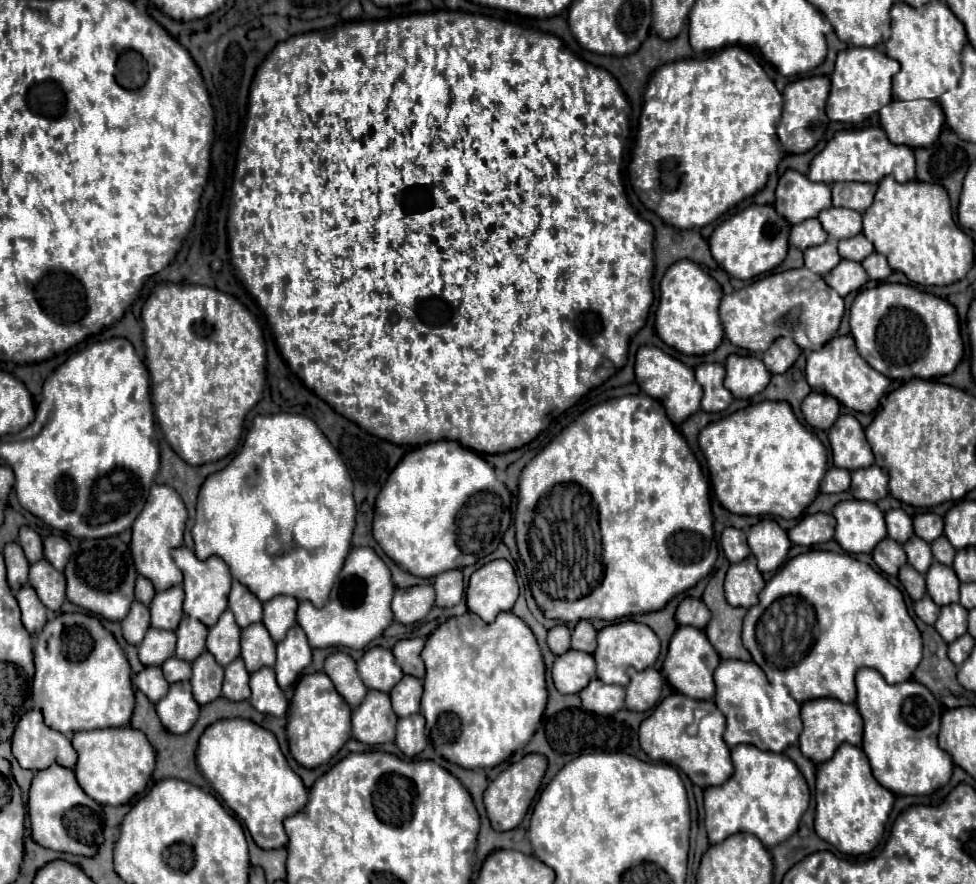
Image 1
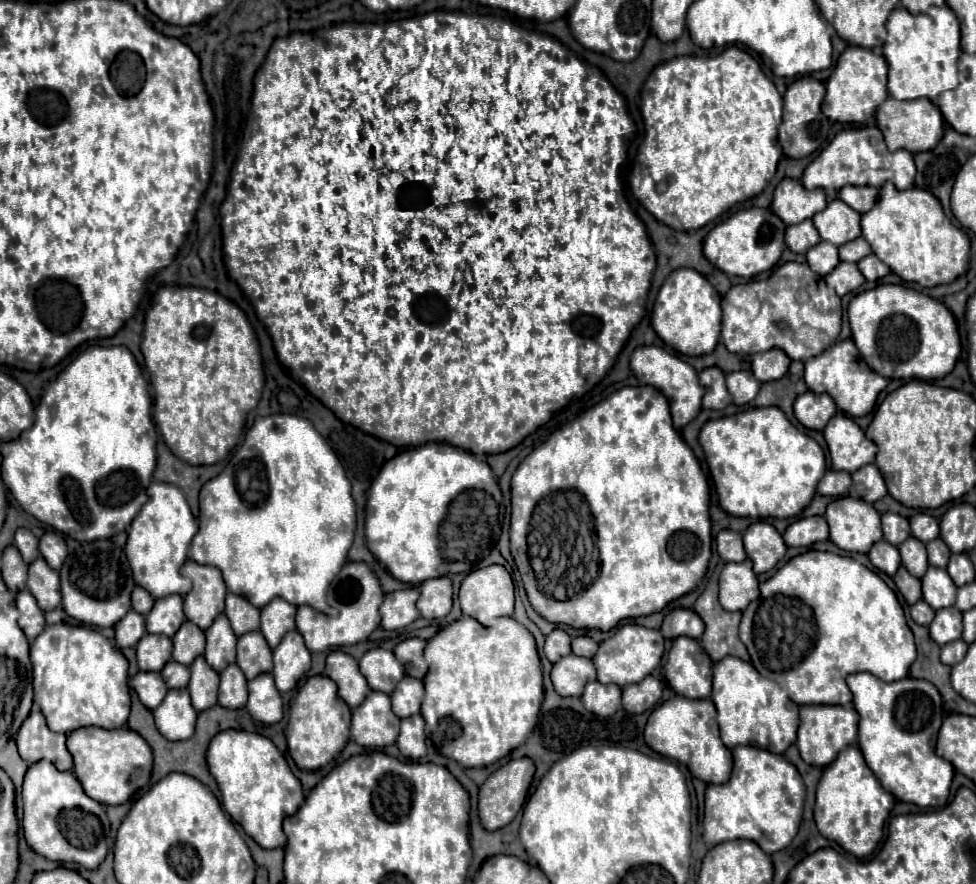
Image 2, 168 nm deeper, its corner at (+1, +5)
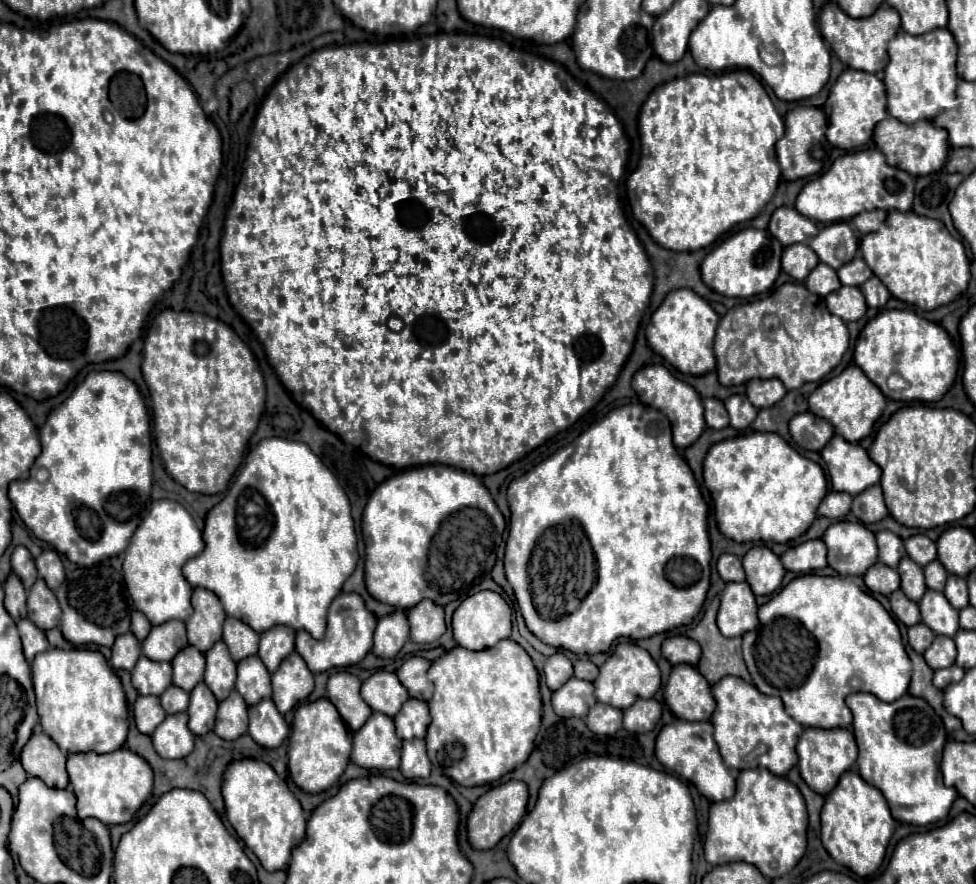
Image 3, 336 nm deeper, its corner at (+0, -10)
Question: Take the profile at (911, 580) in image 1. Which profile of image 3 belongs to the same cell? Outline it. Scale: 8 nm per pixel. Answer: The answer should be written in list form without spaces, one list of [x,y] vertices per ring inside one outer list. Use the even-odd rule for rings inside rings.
[[[901,589],[895,591],[891,597],[889,597],[889,603],[891,603],[891,609],[893,613],[897,615],[899,621],[903,621],[907,627],[915,625],[921,621],[921,613],[919,613],[919,605],[915,601],[911,601]]]

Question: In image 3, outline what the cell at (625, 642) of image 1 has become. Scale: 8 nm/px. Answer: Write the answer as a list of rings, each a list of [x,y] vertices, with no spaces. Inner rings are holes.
[[[619,643],[613,655],[599,667],[599,677],[593,681],[595,697],[601,703],[613,705],[617,709],[627,709],[637,697],[653,697],[661,685],[661,671],[649,651],[635,643]]]

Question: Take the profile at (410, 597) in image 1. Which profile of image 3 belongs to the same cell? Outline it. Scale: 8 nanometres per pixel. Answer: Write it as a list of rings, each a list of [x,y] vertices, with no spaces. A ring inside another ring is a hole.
[[[395,611],[379,619],[375,637],[373,637],[373,651],[381,657],[395,657],[399,649],[409,639],[407,631],[407,615],[405,611]]]

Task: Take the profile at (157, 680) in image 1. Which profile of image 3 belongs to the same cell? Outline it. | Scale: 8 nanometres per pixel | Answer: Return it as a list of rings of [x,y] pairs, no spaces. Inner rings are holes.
[[[139,695],[139,699],[135,701],[135,707],[133,707],[133,715],[135,715],[137,729],[145,735],[151,735],[151,731],[155,731],[155,727],[165,719],[167,713],[163,711],[159,697]]]

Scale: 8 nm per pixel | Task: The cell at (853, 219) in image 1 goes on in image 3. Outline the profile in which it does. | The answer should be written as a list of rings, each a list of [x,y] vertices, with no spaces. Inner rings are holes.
[[[847,221],[829,223],[809,241],[809,247],[817,253],[819,261],[823,261],[823,263],[827,263],[827,265],[837,269],[845,261],[851,261],[855,257],[855,251],[857,251],[855,229]],[[839,245],[845,247],[845,259],[843,261],[835,257],[835,251],[837,251]]]

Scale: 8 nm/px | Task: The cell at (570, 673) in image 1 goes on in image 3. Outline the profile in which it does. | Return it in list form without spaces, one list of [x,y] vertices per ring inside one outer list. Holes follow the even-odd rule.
[[[571,677],[563,687],[553,691],[553,709],[559,717],[585,717],[589,707],[595,705],[593,683]]]

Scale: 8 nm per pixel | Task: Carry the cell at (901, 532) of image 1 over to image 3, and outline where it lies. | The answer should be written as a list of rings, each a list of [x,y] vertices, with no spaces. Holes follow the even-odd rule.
[[[879,531],[877,533],[877,547],[879,547],[879,561],[897,569],[901,557],[905,555],[903,539],[891,531]]]

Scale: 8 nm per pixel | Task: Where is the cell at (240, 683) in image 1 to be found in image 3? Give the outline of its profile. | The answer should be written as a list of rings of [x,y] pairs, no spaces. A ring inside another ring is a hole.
[[[231,691],[231,695],[219,703],[215,733],[223,739],[237,739],[248,729],[248,706],[239,691]]]

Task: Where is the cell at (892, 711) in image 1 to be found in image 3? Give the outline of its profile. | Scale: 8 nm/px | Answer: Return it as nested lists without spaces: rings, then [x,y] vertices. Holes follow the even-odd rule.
[[[851,693],[847,695],[845,703],[853,713],[855,739],[859,747],[859,757],[857,757],[859,775],[885,795],[891,815],[897,821],[911,823],[911,825],[929,825],[945,819],[957,797],[957,791],[953,787],[943,785],[943,777],[939,771],[939,761],[941,761],[939,751],[943,751],[947,735],[945,735],[943,721],[933,711],[933,707],[925,699],[913,695],[903,695],[893,703],[885,703],[871,693]]]

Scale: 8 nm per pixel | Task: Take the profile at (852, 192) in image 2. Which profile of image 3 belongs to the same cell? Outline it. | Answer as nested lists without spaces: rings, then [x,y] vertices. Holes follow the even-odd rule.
[[[863,211],[859,215],[855,215],[851,219],[851,225],[859,231],[859,233],[871,233],[871,231],[877,231],[881,227],[881,223],[885,221],[887,213],[885,211]]]

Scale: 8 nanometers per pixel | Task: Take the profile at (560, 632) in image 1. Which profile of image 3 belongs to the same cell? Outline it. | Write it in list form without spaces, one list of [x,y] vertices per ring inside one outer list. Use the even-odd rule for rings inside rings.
[[[555,653],[555,655],[547,657],[545,677],[547,677],[549,689],[555,691],[555,689],[559,689],[569,677],[573,677],[573,663],[571,663],[563,653]]]

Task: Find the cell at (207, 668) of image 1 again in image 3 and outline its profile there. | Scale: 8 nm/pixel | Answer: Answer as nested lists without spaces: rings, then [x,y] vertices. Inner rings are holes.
[[[201,681],[191,691],[191,703],[187,709],[189,715],[189,727],[195,735],[205,735],[215,725],[217,715],[217,699],[211,695],[211,689]]]

